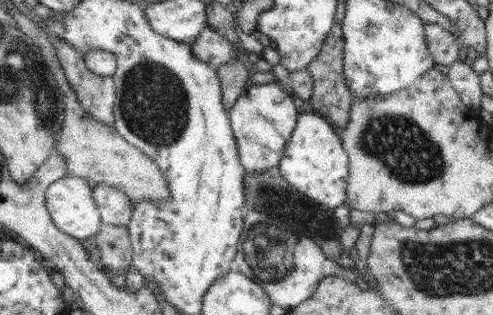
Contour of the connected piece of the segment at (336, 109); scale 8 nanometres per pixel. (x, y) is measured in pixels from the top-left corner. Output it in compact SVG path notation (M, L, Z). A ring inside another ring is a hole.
M335 21L334 27L331 27L331 32L327 34L319 54L306 67L312 79L312 92L307 103L311 105L315 113L322 115L327 123L331 123L339 130L343 130L350 119L350 105L353 101L345 79L343 79L343 61L345 61L345 44L342 38L342 25Z

